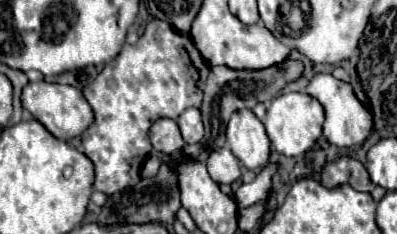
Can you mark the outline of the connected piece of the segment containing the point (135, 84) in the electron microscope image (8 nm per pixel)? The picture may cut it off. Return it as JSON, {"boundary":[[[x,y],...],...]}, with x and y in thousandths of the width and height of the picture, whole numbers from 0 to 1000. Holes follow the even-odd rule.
{"boundary":[[[383,81],[338,192],[317,184],[302,235],[262,278],[237,355],[212,372],[212,415],[237,466],[237,526],[212,560],[207,628],[212,662],[237,688],[242,714],[242,816],[282,833],[332,782],[332,688],[348,662],[373,662],[383,645],[373,585],[383,517],[403,500],[446,509],[458,483],[458,449],[463,466],[504,457],[524,303],[524,269],[514,269],[494,192],[484,192],[479,150],[443,141],[443,124],[403,81]],[[494,286],[514,286],[509,346]]]}

